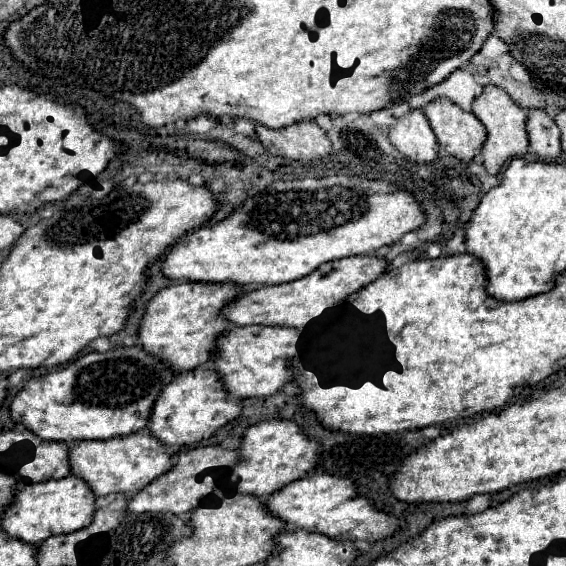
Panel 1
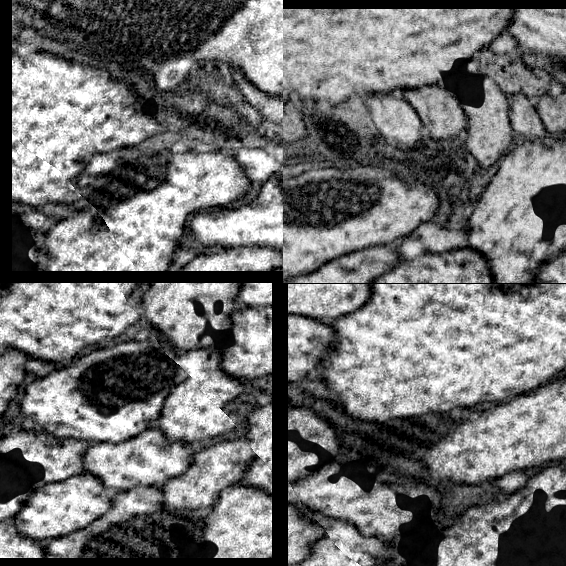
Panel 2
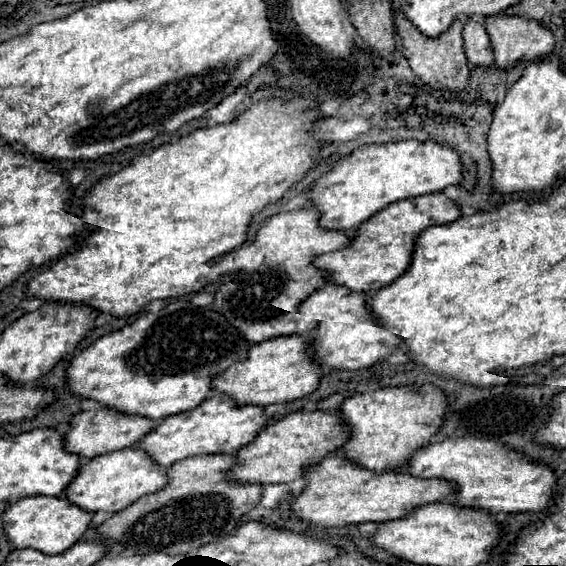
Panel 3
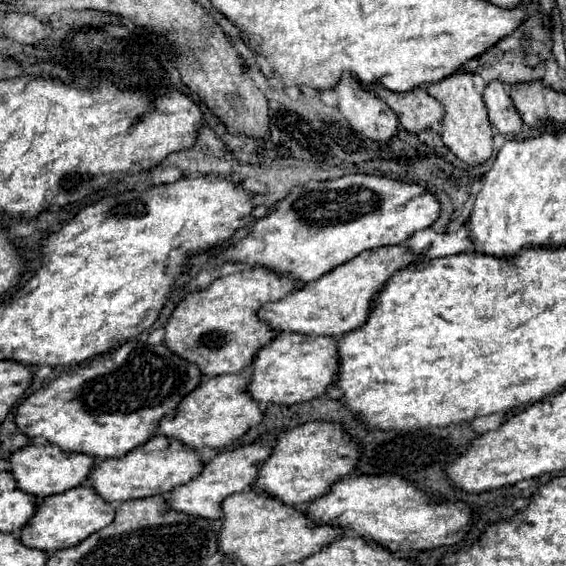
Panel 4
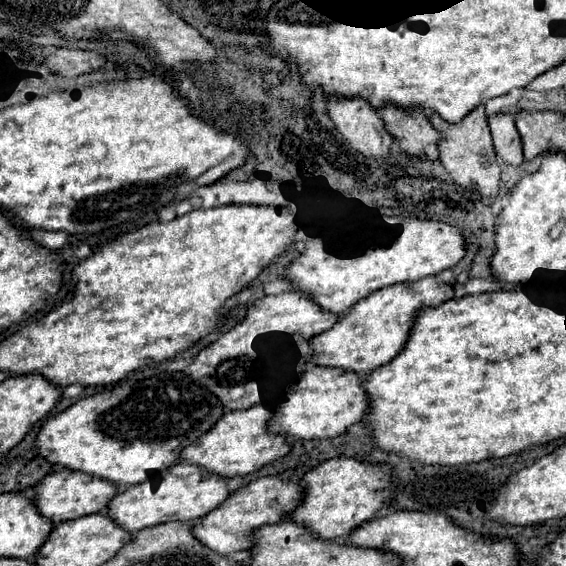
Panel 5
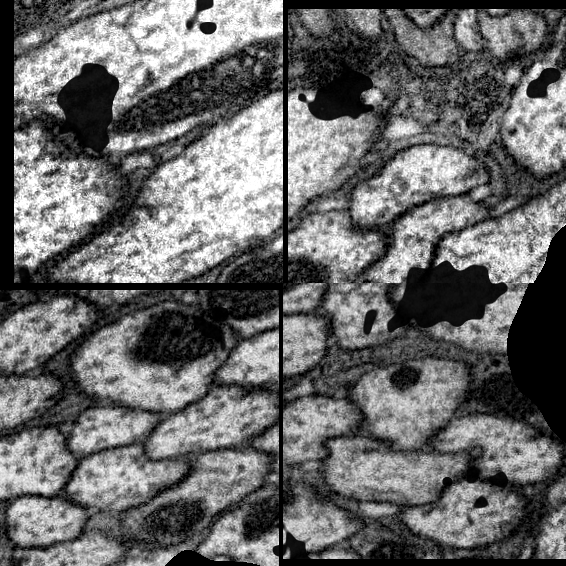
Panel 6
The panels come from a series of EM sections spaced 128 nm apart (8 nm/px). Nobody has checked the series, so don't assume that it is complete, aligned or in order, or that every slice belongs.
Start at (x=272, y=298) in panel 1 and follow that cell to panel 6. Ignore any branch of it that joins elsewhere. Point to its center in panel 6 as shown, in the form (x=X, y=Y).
(x=413, y=240)

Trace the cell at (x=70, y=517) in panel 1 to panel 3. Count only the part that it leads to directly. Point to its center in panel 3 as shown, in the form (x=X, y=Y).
(x=112, y=483)

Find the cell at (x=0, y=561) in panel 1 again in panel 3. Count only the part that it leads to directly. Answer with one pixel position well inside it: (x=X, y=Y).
(x=51, y=524)

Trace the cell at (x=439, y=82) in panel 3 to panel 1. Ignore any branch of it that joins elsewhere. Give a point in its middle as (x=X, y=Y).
(x=507, y=138)

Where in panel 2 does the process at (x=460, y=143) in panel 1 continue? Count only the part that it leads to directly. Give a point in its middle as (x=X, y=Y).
(x=440, y=113)

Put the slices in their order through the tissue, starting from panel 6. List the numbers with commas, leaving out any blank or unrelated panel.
6, 3, 5, 4, 2, 1

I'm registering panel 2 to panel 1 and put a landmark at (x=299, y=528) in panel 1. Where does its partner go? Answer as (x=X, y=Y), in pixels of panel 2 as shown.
(x=311, y=537)

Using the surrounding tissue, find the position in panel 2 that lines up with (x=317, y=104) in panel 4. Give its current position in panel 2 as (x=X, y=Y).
(x=332, y=93)

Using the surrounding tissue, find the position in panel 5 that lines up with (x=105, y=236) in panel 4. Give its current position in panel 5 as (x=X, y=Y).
(x=113, y=267)

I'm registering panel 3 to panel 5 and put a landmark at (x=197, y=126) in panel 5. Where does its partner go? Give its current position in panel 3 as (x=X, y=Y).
(x=176, y=56)

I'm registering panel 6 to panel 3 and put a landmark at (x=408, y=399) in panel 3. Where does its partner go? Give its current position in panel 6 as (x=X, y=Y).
(x=391, y=381)

